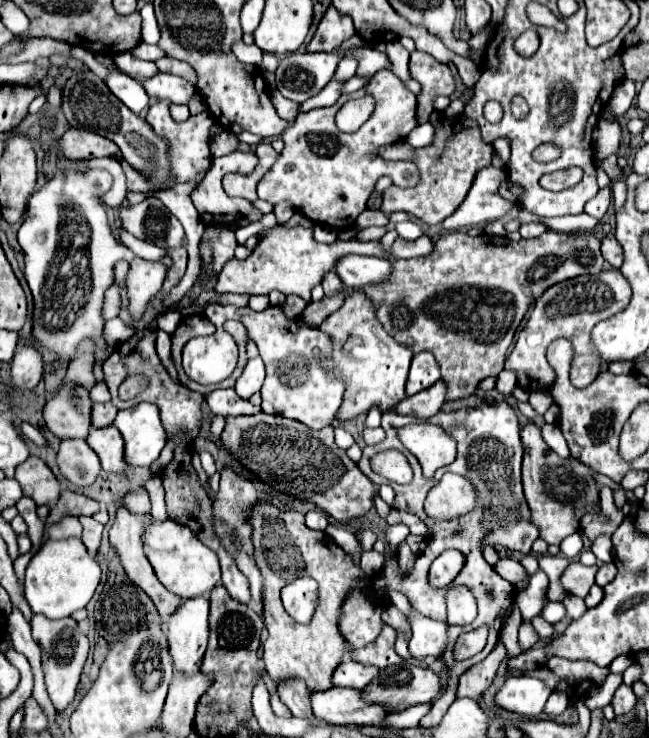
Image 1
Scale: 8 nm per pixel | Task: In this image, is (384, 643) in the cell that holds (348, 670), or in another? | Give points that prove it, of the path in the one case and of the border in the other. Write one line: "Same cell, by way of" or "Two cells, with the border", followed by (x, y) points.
Two cells, with the border (348, 656), (351, 657), (352, 660), (360, 662), (360, 664), (377, 666), (380, 669)

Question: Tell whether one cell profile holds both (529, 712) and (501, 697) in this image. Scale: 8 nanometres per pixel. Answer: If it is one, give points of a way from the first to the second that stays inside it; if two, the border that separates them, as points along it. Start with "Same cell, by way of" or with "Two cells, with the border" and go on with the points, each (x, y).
Same cell, by way of (516, 701)

